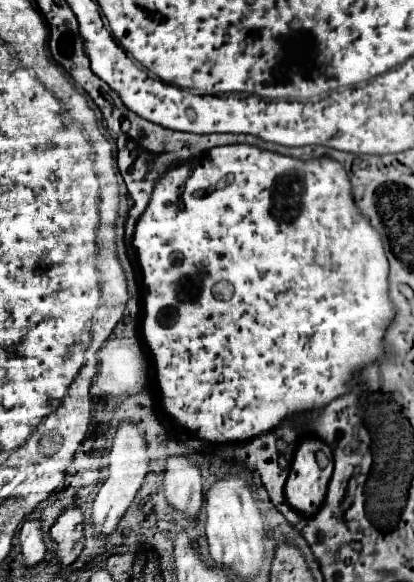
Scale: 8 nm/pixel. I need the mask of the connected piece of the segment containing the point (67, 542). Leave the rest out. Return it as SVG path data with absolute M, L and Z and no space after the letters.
M78 504L66 508L50 528L50 538L58 544L58 560L62 566L72 564L84 548L84 514Z

